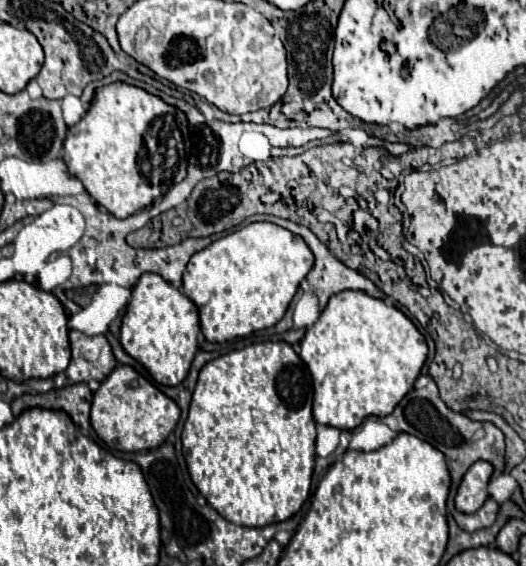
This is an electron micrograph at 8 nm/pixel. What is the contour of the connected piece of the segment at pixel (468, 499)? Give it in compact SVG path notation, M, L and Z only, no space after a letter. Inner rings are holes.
M478 460L464 474L462 484L456 494L456 508L460 512L476 512L484 500L488 500L488 482L492 478L492 464Z

